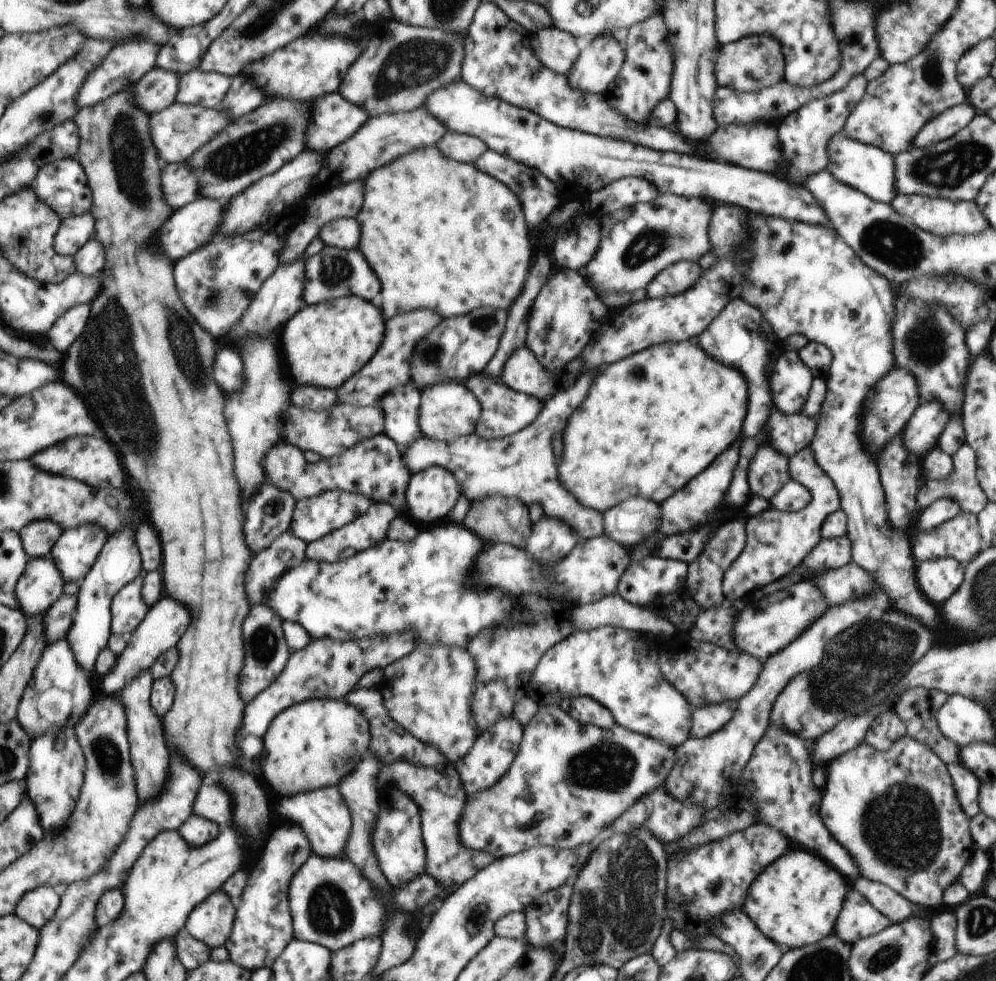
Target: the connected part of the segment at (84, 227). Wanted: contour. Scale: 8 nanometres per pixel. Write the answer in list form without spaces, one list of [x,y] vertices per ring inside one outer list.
[[[90,212],[65,218],[55,238],[55,250],[60,255],[74,256],[92,238],[94,222]]]

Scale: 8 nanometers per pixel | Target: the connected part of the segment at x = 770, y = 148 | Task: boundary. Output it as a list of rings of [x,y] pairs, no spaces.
[[[728,124],[720,126],[714,136],[710,136],[704,154],[708,154],[712,160],[724,160],[732,162],[744,168],[754,168],[762,172],[776,172],[778,162],[780,162],[780,148],[778,148],[778,134],[774,128],[768,126],[738,126],[738,124]]]

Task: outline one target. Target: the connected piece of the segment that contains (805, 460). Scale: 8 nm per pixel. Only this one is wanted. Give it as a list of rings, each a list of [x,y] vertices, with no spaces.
[[[809,446],[789,457],[789,475],[810,491],[812,500],[806,508],[799,511],[784,512],[770,506],[767,511],[748,517],[745,528],[747,532],[745,547],[741,550],[740,556],[727,568],[722,583],[724,596],[731,603],[750,597],[762,586],[780,580],[795,566],[798,566],[803,561],[803,558],[822,540],[821,526],[826,518],[833,512],[842,509],[841,498],[834,481],[819,467]]]

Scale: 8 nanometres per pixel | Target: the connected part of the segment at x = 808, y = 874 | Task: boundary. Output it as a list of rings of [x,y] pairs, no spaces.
[[[804,849],[802,852],[783,854],[755,877],[745,896],[742,910],[765,937],[773,940],[781,949],[797,949],[814,944],[833,933],[834,923],[851,886],[851,883],[835,867],[830,868],[830,866],[819,855]]]

